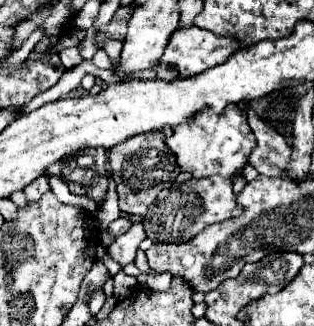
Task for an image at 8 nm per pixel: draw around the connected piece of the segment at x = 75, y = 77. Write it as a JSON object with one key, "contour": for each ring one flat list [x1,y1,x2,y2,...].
{"contour":[[83,60,77,67,65,70,57,84,52,88,35,96,30,102,23,105,23,114,34,111,45,103,70,97,70,93,80,86,81,80,86,74,100,77,108,85,123,81,111,69,99,69,93,64,92,60]]}

